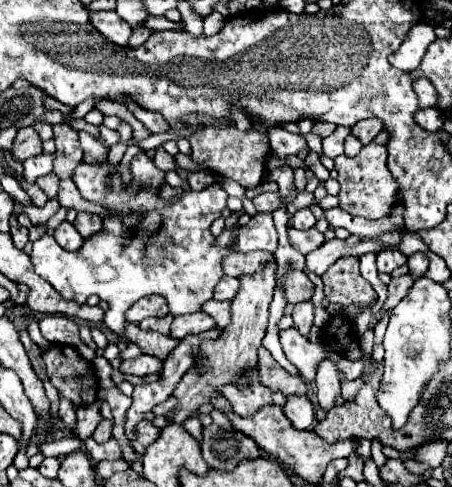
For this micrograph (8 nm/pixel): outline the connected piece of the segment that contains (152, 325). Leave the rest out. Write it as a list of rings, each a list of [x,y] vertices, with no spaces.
[[[170,313],[166,317],[148,317],[148,319],[144,319],[140,323],[140,327],[146,329],[146,331],[158,331],[158,333],[168,335],[170,333],[170,325],[172,325],[172,319],[174,317]]]

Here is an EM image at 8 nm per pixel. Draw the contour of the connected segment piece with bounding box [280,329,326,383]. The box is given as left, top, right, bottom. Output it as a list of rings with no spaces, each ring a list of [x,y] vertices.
[[[298,329],[280,331],[280,343],[286,353],[286,359],[300,371],[300,377],[306,383],[312,383],[316,377],[318,365],[326,359],[326,351],[320,343],[310,343]]]

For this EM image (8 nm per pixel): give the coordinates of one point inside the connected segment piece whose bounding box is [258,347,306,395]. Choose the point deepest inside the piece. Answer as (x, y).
(273, 375)

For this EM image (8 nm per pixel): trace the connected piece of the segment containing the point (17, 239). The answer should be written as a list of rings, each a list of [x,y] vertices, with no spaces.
[[[14,215],[10,217],[10,235],[12,235],[14,245],[16,245],[18,249],[24,249],[24,247],[26,247],[26,243],[28,243],[28,229],[22,227],[22,225],[16,221]]]

